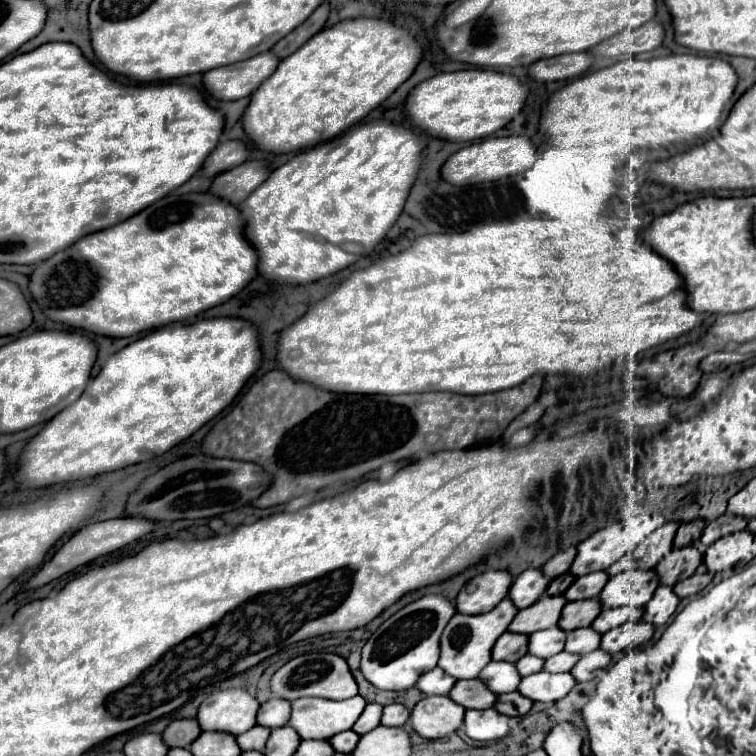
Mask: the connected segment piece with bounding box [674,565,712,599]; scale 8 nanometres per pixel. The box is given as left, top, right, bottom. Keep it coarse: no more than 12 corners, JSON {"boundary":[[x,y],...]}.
{"boundary":[[702,565],[696,575],[676,583],[678,597],[692,597],[704,591],[712,573]]}

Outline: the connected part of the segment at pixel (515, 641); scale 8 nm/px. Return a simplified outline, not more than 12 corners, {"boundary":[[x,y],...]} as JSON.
{"boundary":[[506,631],[492,649],[494,661],[528,653],[528,635]]}

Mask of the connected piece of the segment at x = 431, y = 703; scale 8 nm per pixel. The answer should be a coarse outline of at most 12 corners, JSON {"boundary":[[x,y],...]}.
{"boundary":[[448,695],[424,697],[412,725],[424,739],[442,739],[464,723],[466,709]]}

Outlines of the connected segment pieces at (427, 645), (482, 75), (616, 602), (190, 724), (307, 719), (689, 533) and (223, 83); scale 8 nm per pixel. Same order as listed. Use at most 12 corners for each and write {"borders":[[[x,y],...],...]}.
{"borders":[[[424,595],[386,619],[362,647],[374,687],[404,691],[438,665],[454,613]],[[494,69],[438,73],[408,97],[428,135],[476,141],[530,89]],[[654,569],[608,579],[604,607],[644,607],[660,585]],[[174,719],[164,731],[168,747],[190,747],[202,729],[196,719]],[[300,697],[290,725],[302,739],[352,729],[366,701]],[[704,519],[682,523],[676,533],[674,547],[698,543]],[[272,53],[212,69],[216,99],[250,97],[278,67]]]}

